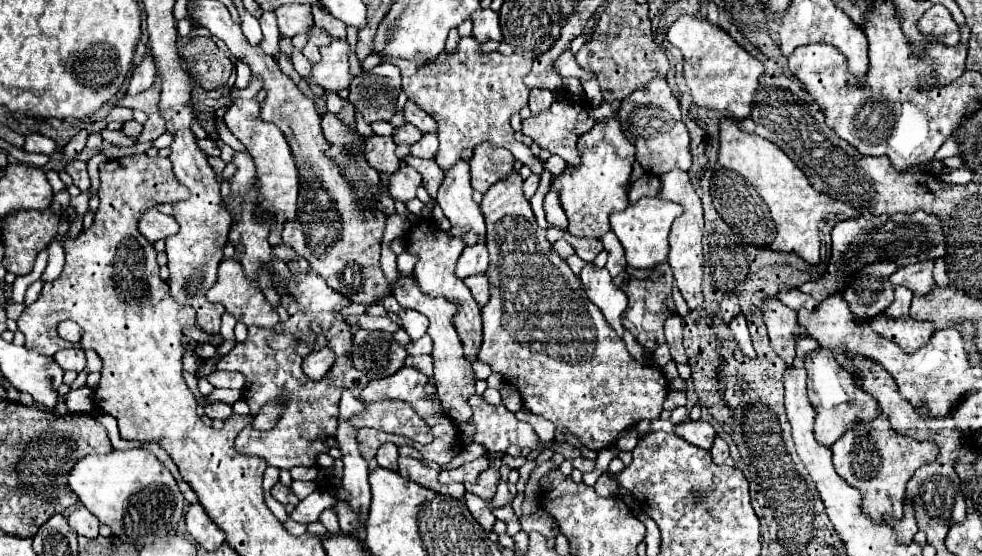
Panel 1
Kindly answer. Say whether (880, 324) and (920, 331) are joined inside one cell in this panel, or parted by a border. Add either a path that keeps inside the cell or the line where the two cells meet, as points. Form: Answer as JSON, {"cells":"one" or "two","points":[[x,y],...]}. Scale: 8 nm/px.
{"cells":"one","points":[[900,332]]}

